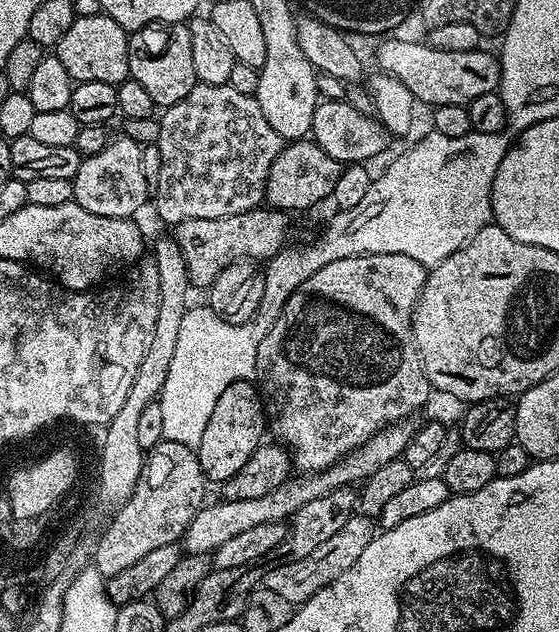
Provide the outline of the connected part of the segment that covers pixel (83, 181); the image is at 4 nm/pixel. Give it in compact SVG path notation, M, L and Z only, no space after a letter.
M125 137L111 138L100 153L87 155L82 160L74 185L73 202L81 210L96 213L96 217L120 217L129 219L148 203L148 188L144 181L144 169L140 165L143 146Z

